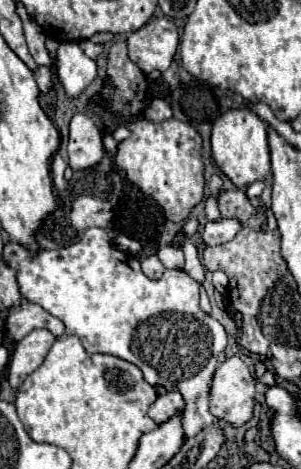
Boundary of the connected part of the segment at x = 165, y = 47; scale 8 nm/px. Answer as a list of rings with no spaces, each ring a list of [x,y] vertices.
[[[162,16],[152,18],[140,30],[130,34],[128,54],[146,72],[166,70],[178,50],[178,28],[174,20]]]

